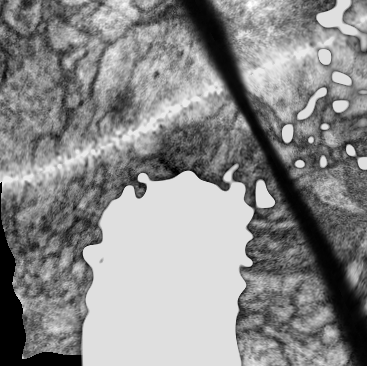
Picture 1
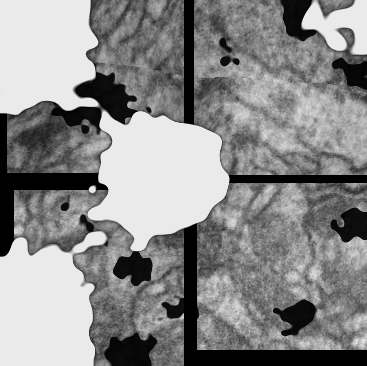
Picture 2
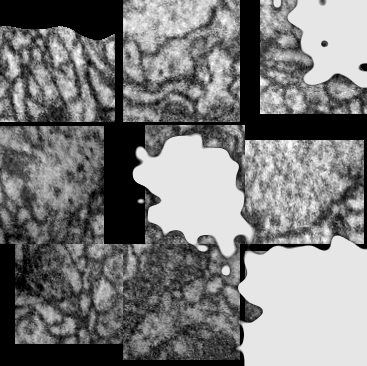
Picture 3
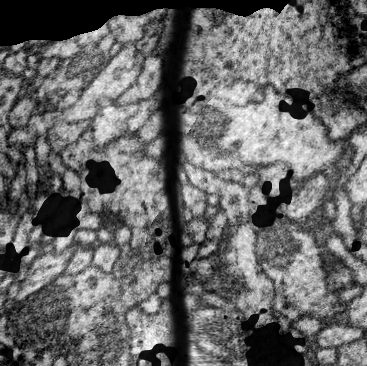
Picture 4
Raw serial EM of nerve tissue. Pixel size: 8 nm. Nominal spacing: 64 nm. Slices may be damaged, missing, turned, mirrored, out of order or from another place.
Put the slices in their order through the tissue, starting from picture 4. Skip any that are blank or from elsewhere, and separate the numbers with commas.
4, 2, 3, 1

